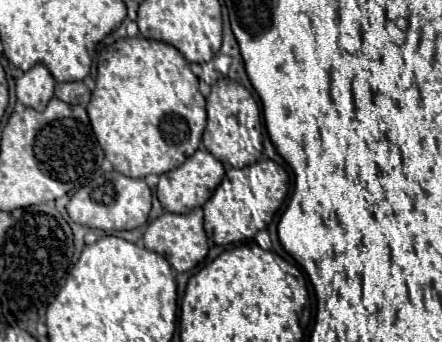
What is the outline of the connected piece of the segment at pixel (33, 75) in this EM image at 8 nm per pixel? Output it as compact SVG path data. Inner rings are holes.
M35 64L17 80L17 100L33 110L45 110L53 98L55 78L43 64Z

